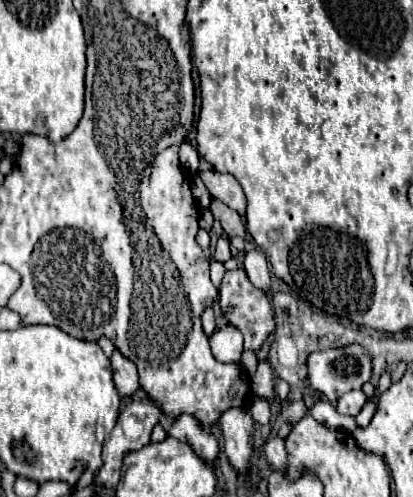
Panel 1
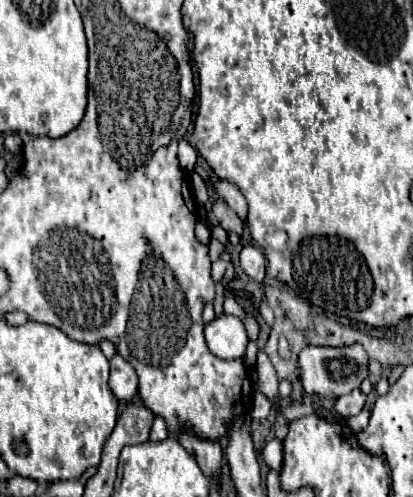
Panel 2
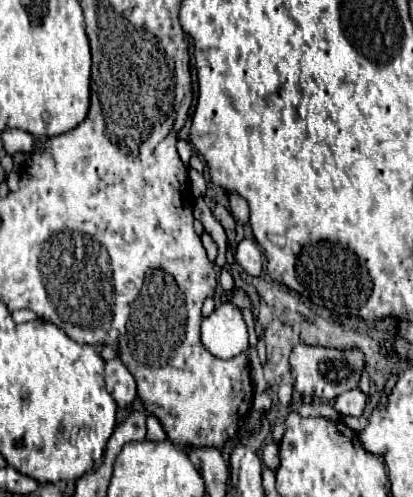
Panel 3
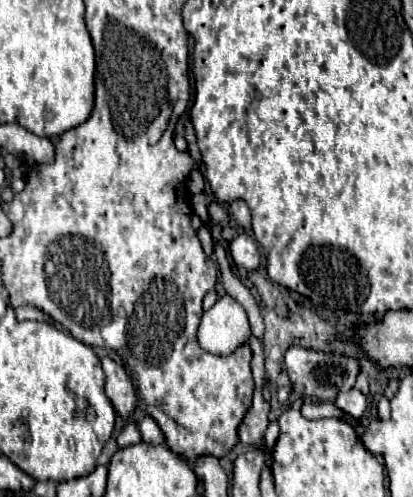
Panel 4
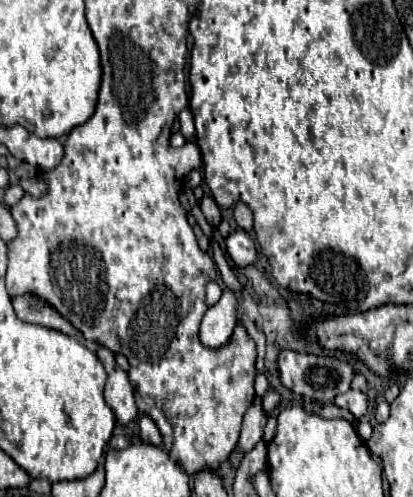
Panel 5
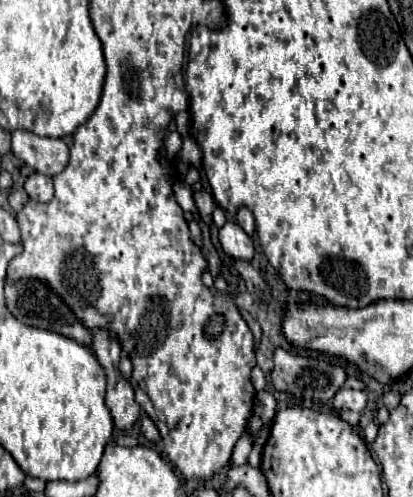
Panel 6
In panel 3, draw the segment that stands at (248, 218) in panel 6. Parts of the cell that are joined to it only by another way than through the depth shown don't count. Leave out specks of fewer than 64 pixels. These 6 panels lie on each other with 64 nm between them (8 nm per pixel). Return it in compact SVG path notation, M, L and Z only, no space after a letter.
M230 194L228 196L228 202L230 202L230 212L232 216L236 218L238 224L248 224L248 202L242 198L242 196L236 196L236 194Z

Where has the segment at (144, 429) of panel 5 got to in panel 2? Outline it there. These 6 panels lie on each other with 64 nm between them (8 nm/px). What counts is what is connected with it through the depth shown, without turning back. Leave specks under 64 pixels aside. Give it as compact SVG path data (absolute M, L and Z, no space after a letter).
M156 416L156 418L154 418L150 432L152 432L152 440L154 440L154 442L160 442L160 440L164 440L164 438L168 436L166 424L164 424L164 420L162 420L160 416Z

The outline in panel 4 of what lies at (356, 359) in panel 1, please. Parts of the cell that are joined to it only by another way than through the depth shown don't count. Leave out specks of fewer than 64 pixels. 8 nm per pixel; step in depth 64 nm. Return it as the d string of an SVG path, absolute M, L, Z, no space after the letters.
M292 346L284 354L284 370L286 370L288 380L292 384L292 390L296 394L314 396L320 402L334 402L336 394L348 392L354 386L356 376L360 372L360 366L358 366L356 358L348 358L348 356L330 354L330 352L316 352L316 350L306 350L306 348Z

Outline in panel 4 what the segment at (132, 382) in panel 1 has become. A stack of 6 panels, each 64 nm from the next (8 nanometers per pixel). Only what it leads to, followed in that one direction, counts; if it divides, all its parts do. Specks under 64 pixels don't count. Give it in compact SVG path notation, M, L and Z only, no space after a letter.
M102 358L102 368L106 372L106 396L112 402L114 410L126 418L134 412L138 400L136 400L136 390L124 370L124 366L120 366L118 362L114 362L112 358Z

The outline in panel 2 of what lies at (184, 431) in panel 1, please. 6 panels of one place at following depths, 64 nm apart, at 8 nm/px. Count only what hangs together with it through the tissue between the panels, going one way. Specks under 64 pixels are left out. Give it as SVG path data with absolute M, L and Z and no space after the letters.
M182 432L178 436L178 440L184 446L184 450L200 464L200 470L204 472L204 476L208 476L210 480L220 478L220 474L222 474L222 448L218 442L200 440L192 432Z

